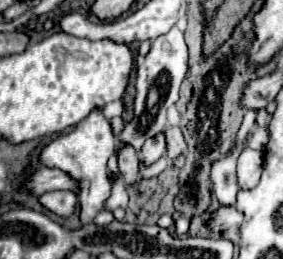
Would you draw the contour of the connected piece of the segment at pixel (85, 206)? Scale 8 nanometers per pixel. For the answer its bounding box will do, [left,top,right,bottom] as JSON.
[40,107,116,225]

